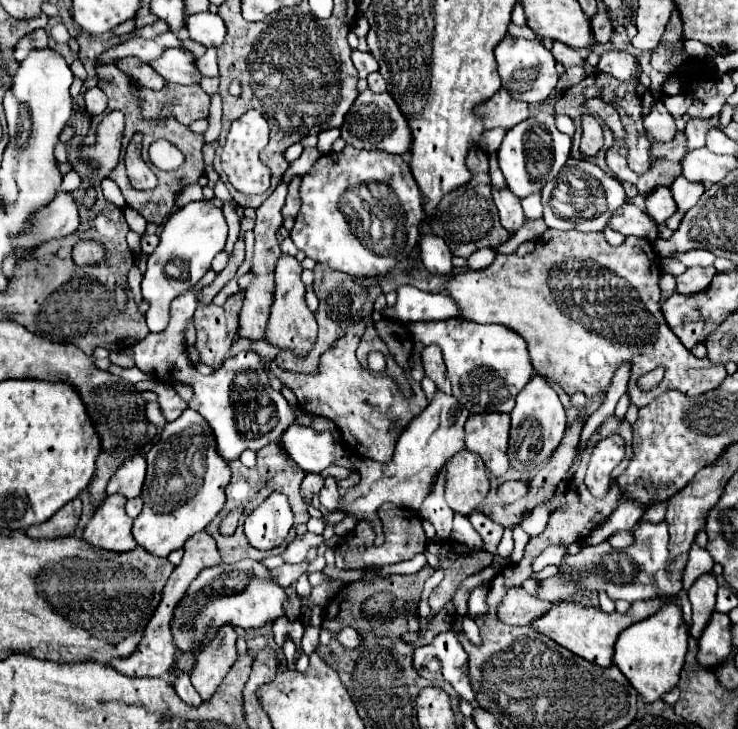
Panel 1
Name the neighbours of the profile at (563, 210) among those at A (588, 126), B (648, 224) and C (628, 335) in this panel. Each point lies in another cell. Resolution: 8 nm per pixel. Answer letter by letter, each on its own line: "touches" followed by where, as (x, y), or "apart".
A: touches (586, 158)
B: touches (615, 210)
C: touches (574, 228)

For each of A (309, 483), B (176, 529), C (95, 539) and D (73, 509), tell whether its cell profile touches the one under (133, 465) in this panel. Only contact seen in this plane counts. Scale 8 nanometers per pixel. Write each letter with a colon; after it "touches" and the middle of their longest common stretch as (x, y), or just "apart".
A: apart
B: touches (144, 476)
C: touches (119, 494)
D: apart

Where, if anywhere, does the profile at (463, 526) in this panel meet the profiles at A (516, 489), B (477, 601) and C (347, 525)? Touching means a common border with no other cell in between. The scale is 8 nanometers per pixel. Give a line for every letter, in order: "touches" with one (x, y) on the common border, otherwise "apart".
A: apart
B: apart
C: apart

